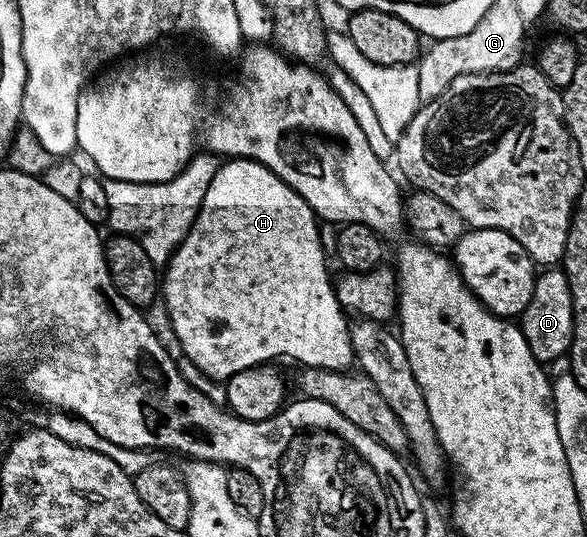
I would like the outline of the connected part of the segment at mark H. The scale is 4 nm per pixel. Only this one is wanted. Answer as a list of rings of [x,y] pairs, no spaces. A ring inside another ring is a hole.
[[[230,159],[227,160],[223,165],[216,171],[216,175],[212,179],[212,183],[208,187],[208,195],[204,195],[204,203],[200,207],[198,212],[198,218],[195,219],[194,225],[188,231],[188,235],[182,242],[178,245],[178,250],[176,250],[170,260],[166,262],[164,266],[164,276],[160,281],[160,297],[161,300],[166,300],[166,313],[170,316],[170,329],[174,332],[174,337],[178,340],[178,345],[180,348],[186,352],[186,357],[203,373],[206,377],[211,377],[214,381],[219,381],[219,383],[225,383],[230,380],[232,375],[236,375],[240,371],[245,369],[253,369],[256,365],[264,365],[273,362],[275,359],[273,357],[286,357],[290,356],[292,360],[299,361],[297,364],[302,367],[309,367],[312,369],[341,369],[343,371],[349,370],[351,368],[352,362],[355,360],[354,348],[350,342],[350,325],[348,324],[347,314],[344,312],[343,307],[340,302],[338,302],[338,294],[336,292],[335,282],[330,281],[330,273],[326,270],[326,253],[322,250],[322,237],[318,234],[318,225],[320,226],[319,218],[315,217],[314,213],[308,207],[308,203],[304,203],[304,199],[295,189],[285,185],[279,177],[277,177],[274,172],[268,167],[264,167],[258,161],[247,161],[245,159]]]

